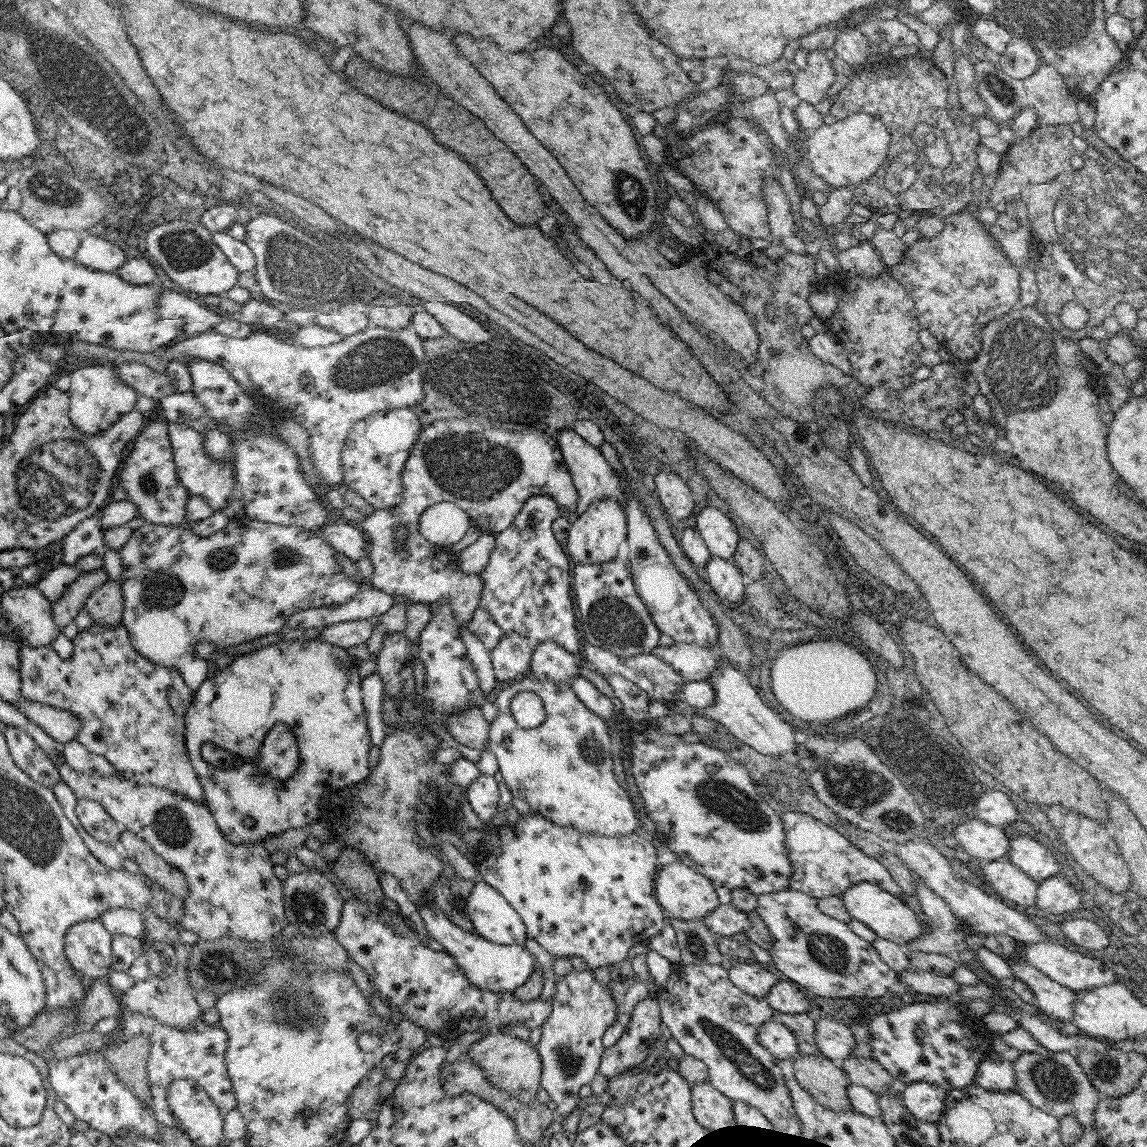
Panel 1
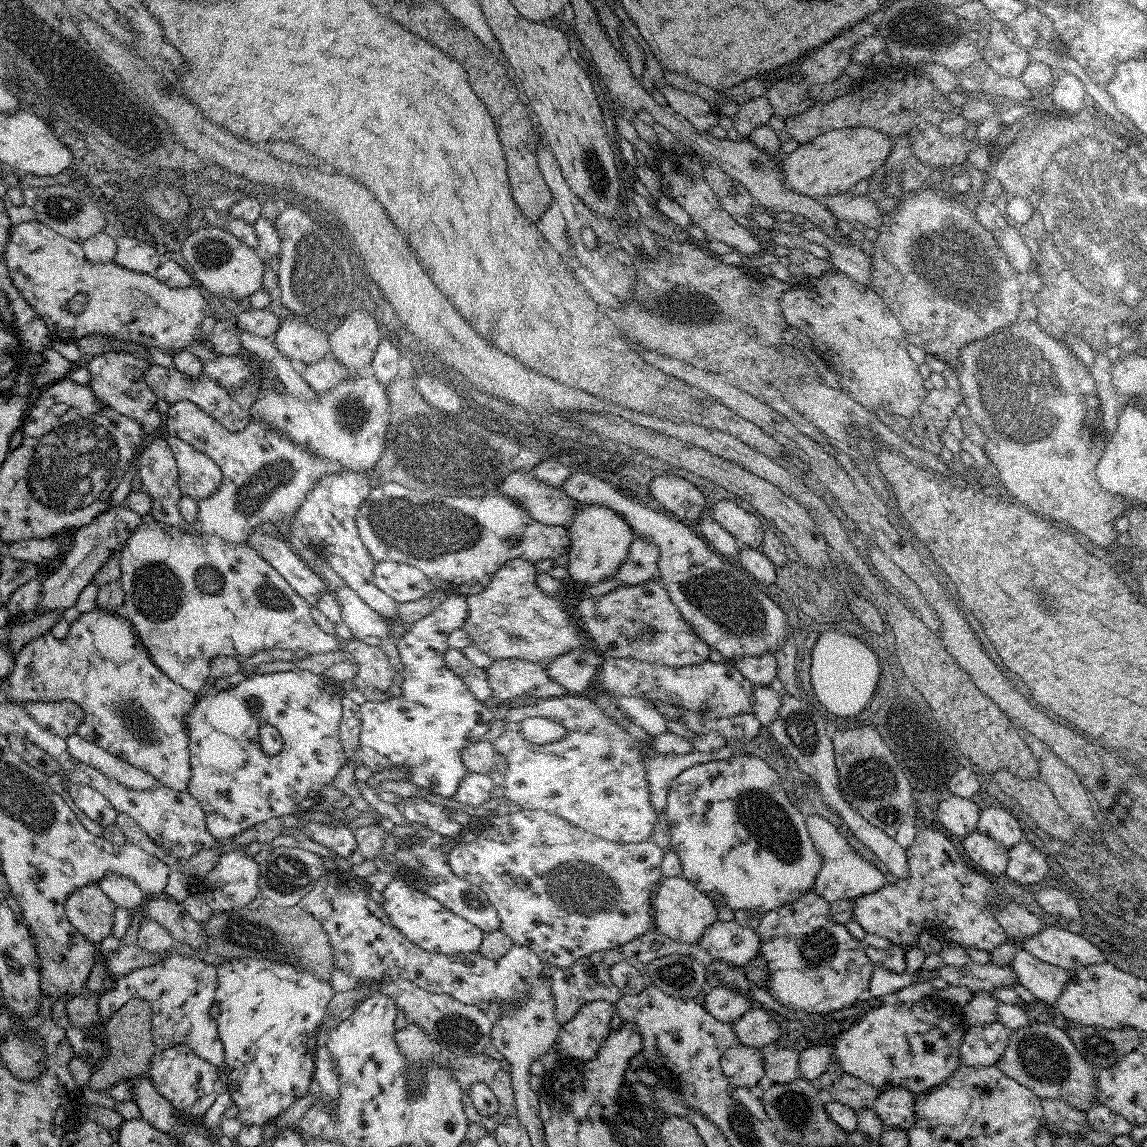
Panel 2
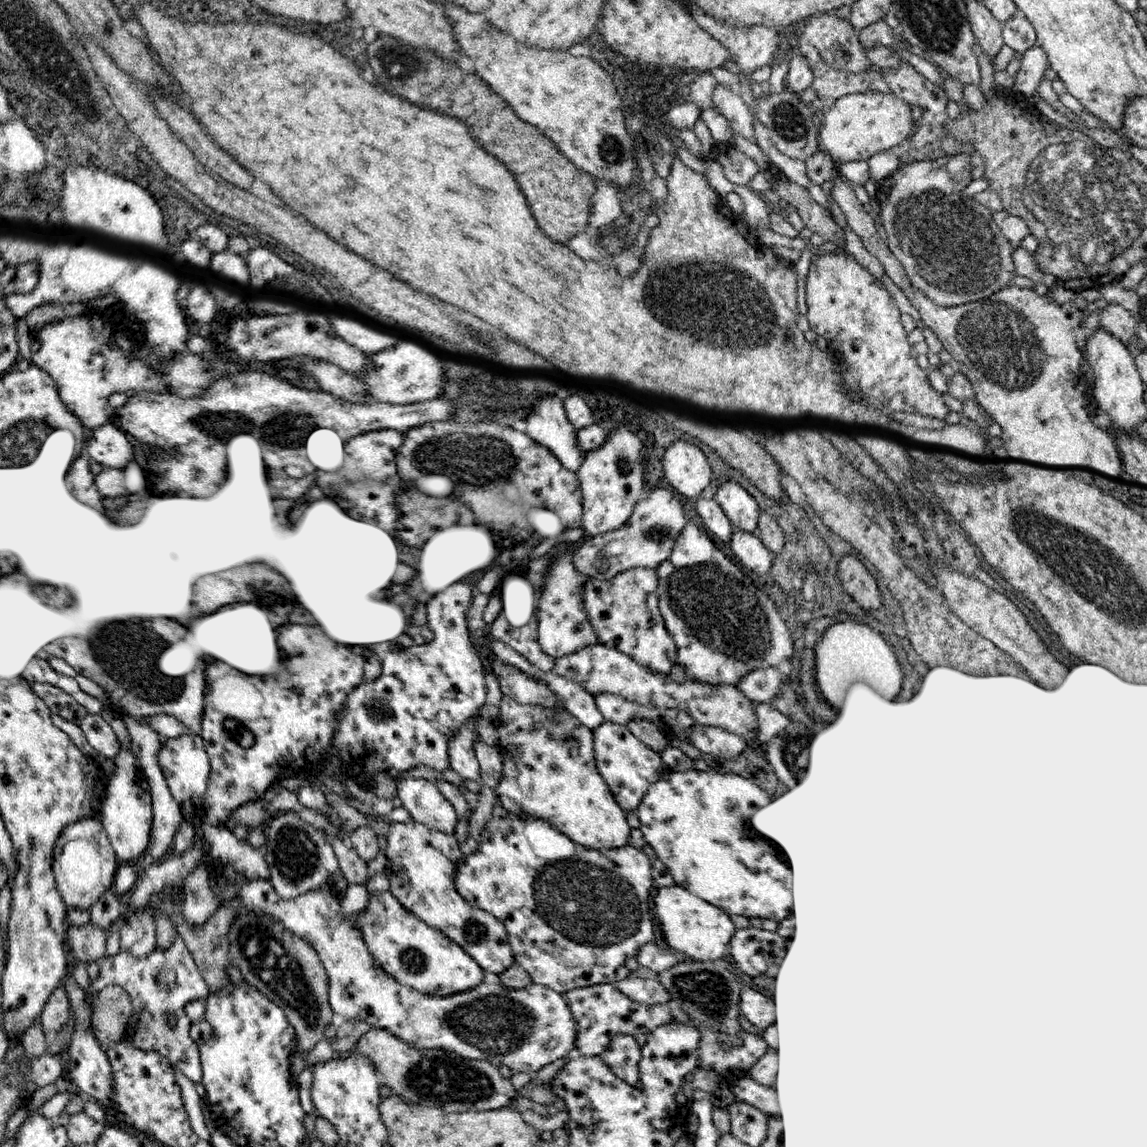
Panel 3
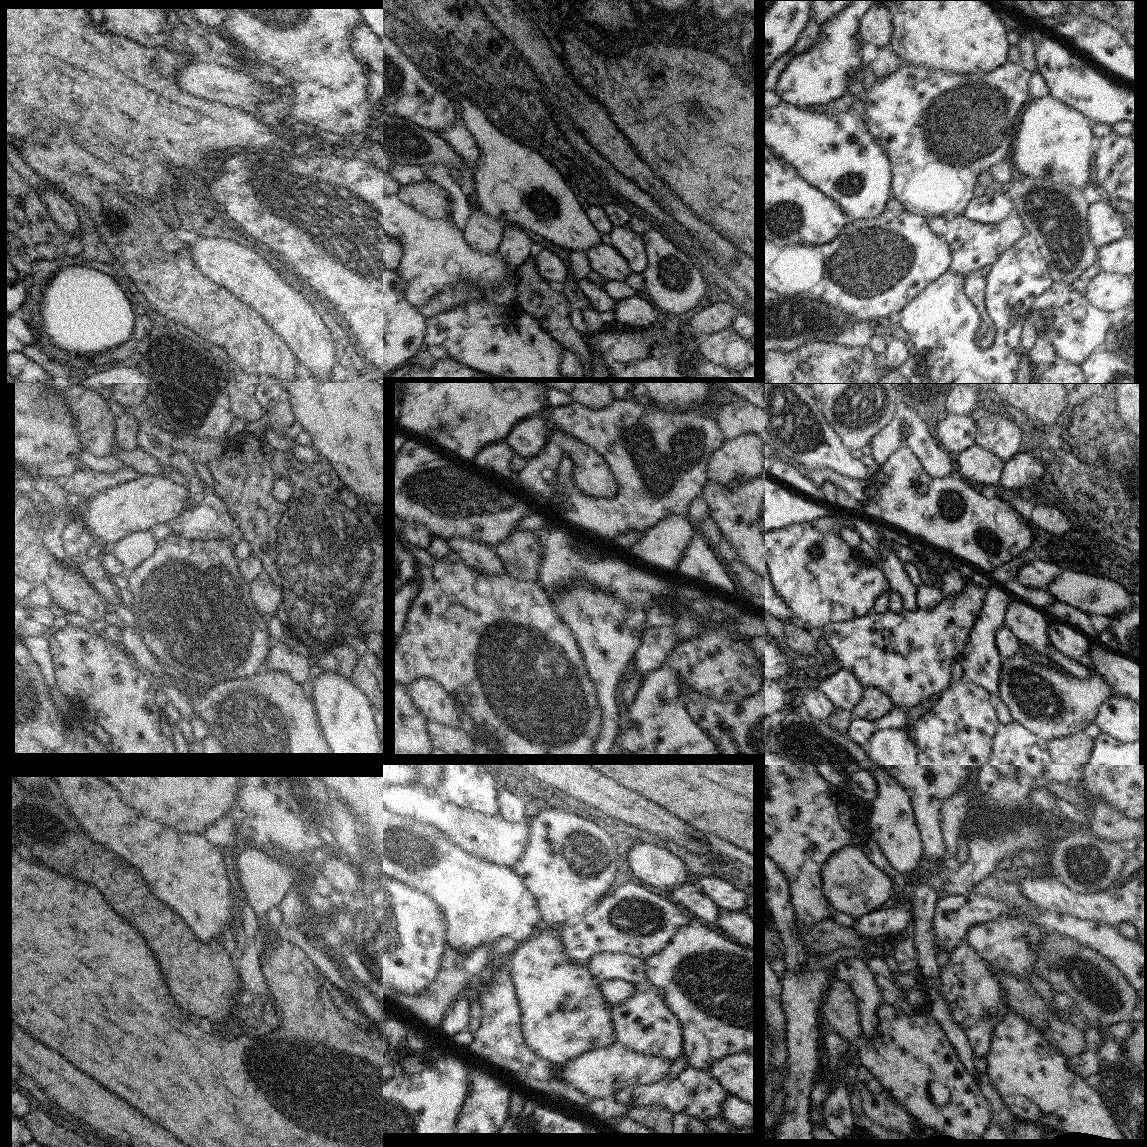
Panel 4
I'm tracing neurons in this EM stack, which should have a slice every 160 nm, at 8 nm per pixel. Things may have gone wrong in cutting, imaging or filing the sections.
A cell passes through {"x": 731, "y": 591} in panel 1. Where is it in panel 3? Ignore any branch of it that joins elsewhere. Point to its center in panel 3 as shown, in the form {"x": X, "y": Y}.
{"x": 747, "y": 549}

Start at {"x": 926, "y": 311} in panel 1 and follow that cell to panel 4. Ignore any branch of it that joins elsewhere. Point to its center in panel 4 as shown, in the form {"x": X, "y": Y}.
{"x": 196, "y": 613}

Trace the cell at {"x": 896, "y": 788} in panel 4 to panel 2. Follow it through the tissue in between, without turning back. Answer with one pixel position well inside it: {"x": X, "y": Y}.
{"x": 123, "y": 892}

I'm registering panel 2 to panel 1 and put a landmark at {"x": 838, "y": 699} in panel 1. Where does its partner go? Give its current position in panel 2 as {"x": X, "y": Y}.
{"x": 849, "y": 691}

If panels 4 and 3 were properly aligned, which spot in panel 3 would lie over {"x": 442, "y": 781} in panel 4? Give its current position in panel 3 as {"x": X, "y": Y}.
{"x": 507, "y": 390}

